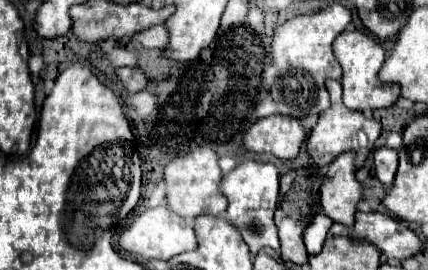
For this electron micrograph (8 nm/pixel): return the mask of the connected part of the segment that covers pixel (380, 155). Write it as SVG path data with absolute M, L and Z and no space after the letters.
M388 147L376 149L374 151L374 167L376 167L376 177L384 185L390 185L394 181L396 169L398 169L398 153Z

